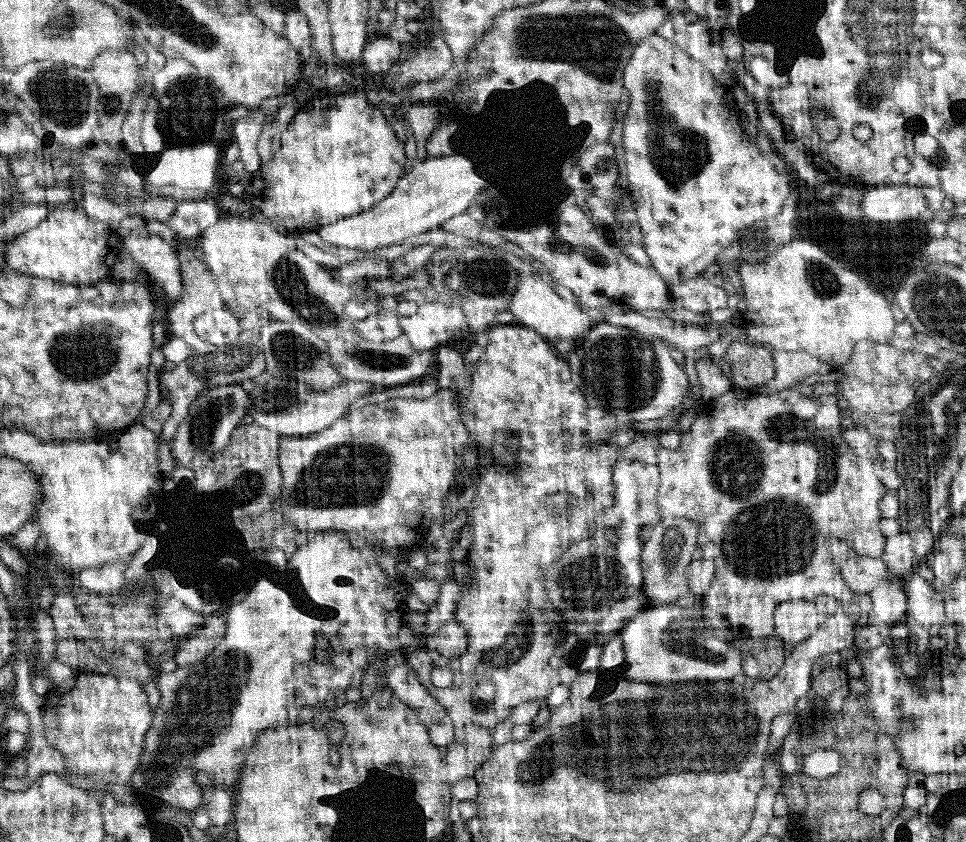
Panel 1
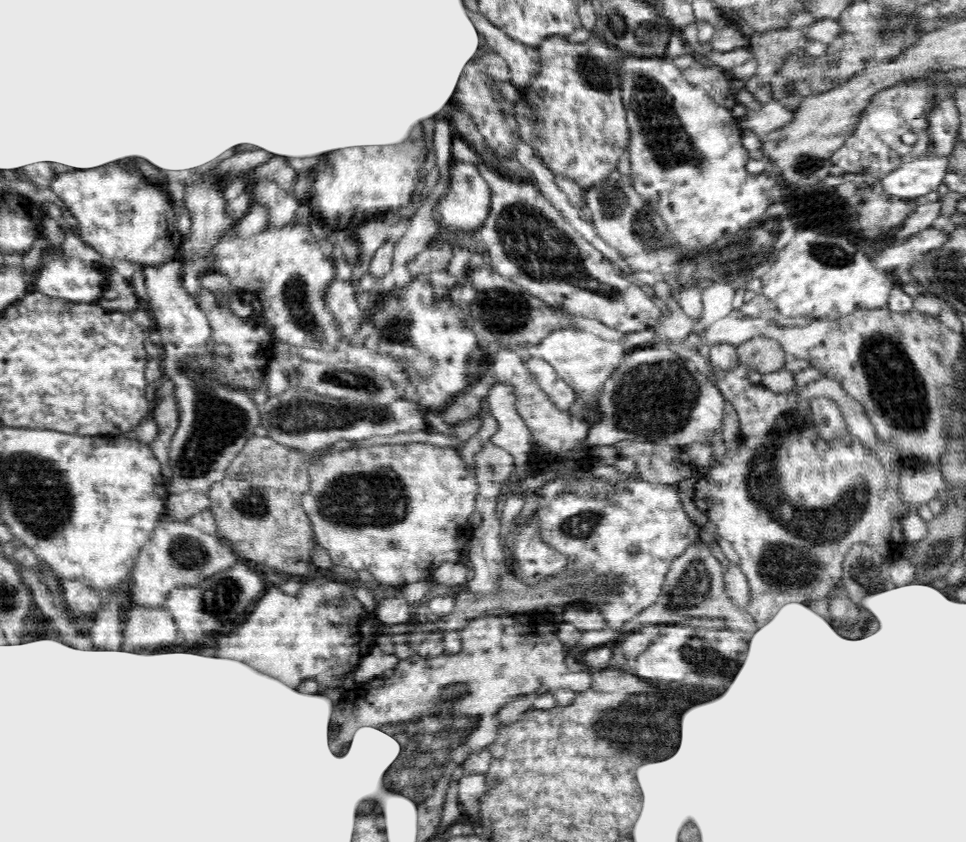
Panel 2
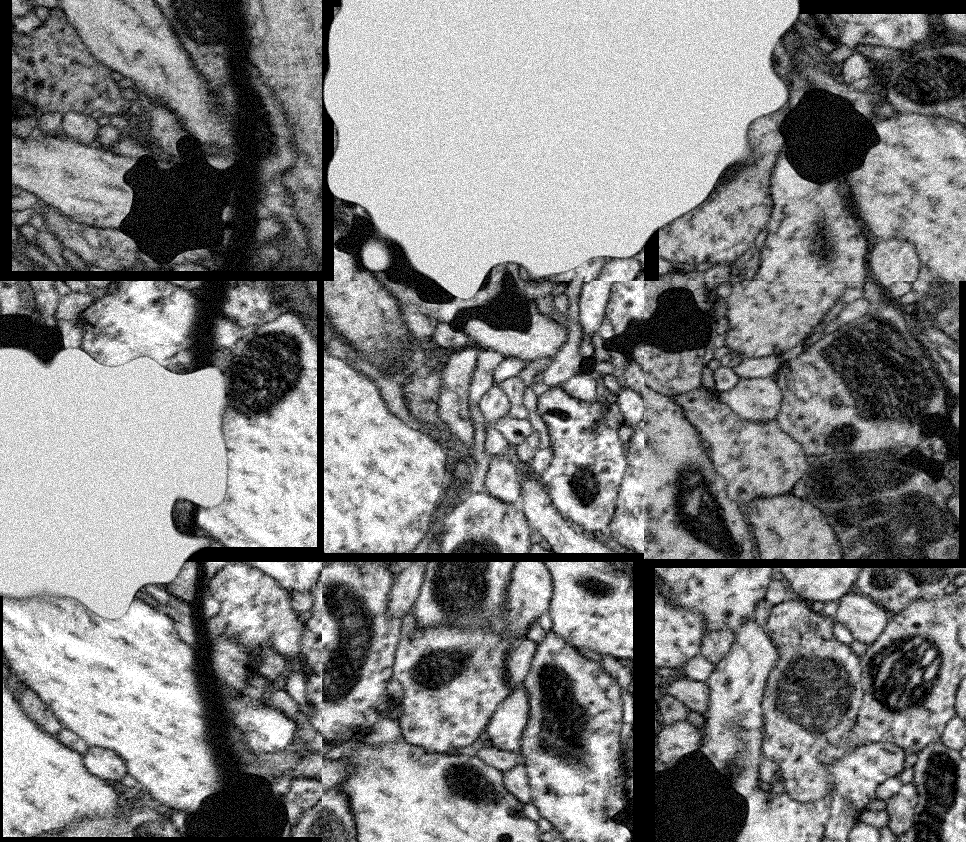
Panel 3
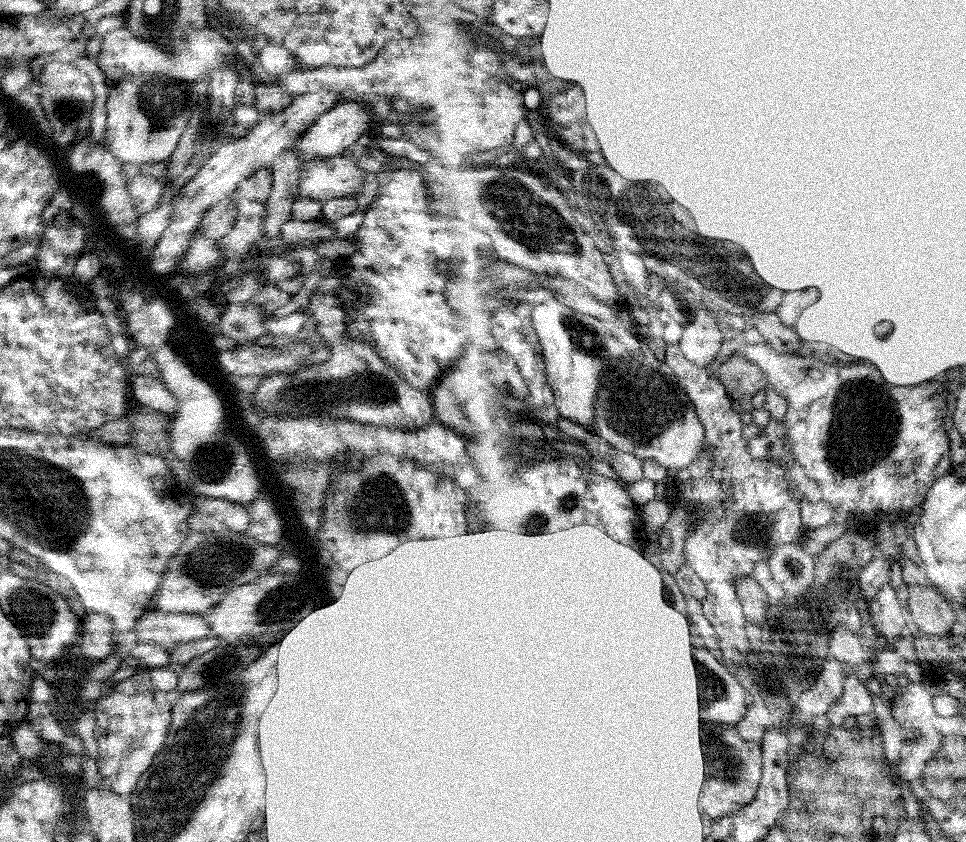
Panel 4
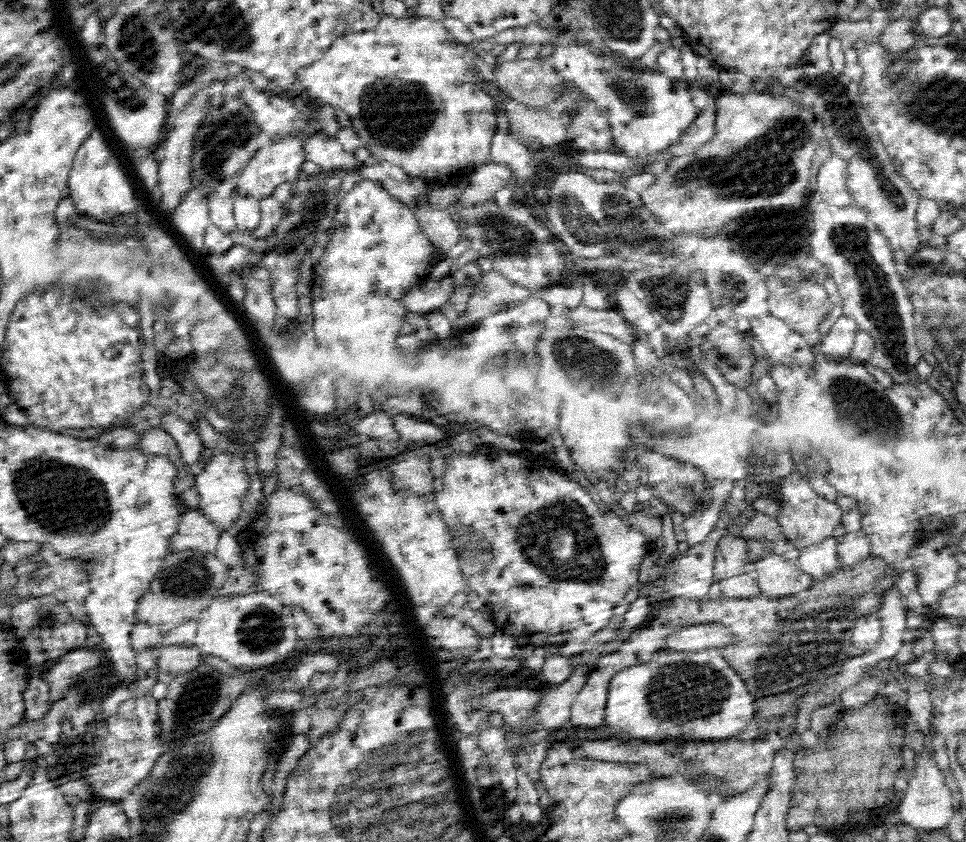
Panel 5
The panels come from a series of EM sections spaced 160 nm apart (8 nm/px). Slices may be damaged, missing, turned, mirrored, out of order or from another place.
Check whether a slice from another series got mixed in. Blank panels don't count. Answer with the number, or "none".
3

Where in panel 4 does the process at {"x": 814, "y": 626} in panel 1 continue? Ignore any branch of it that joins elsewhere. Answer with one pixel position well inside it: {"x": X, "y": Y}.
{"x": 752, "y": 598}

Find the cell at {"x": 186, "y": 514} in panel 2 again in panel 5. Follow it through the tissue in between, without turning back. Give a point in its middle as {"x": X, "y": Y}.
{"x": 194, "y": 533}

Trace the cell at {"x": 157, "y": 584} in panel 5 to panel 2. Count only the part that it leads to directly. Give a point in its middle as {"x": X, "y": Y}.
{"x": 180, "y": 554}

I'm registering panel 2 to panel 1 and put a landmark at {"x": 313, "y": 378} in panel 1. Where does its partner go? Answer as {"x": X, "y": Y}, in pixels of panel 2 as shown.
{"x": 314, "y": 401}

